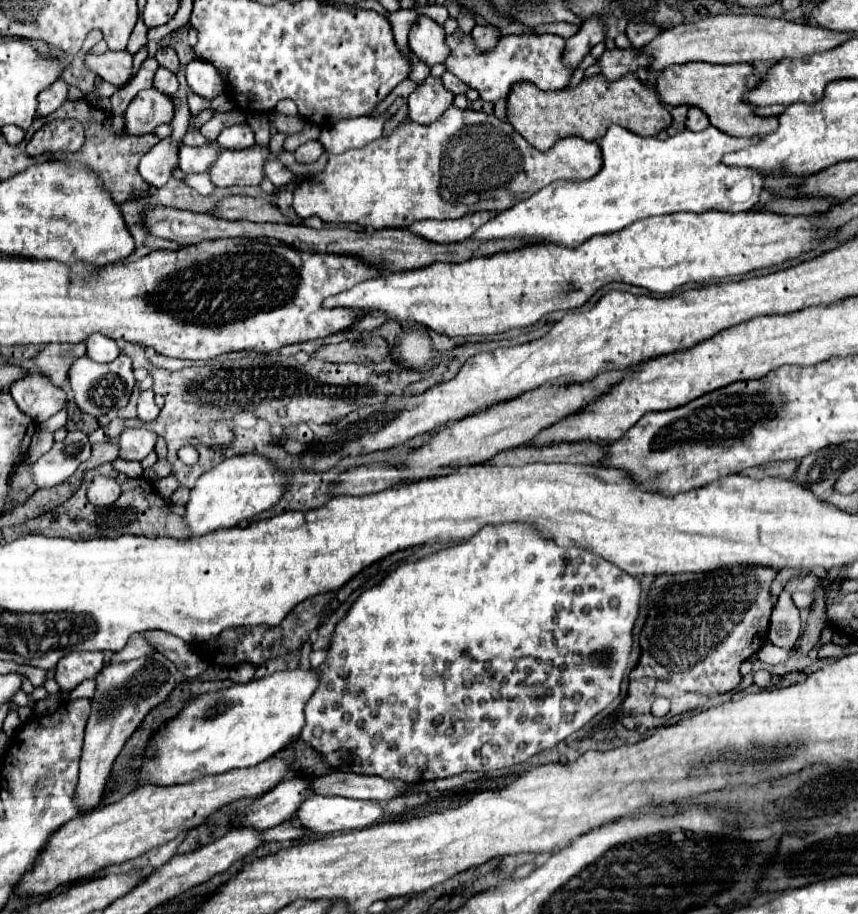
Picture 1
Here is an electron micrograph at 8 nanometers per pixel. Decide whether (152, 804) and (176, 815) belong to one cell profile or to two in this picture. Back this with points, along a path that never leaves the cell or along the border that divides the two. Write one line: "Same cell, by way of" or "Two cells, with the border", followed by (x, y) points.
Same cell, by way of (166, 804), (171, 815)

